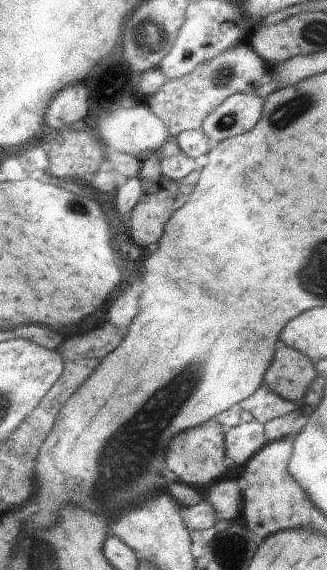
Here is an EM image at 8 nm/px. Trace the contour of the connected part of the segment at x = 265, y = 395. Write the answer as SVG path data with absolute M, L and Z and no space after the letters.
M262 384L252 396L248 396L246 400L240 402L240 406L250 412L260 424L276 418L276 416L282 416L282 414L288 414L292 410L296 410L300 406L300 402L288 402L284 398L280 398L272 388L268 388L266 384Z

